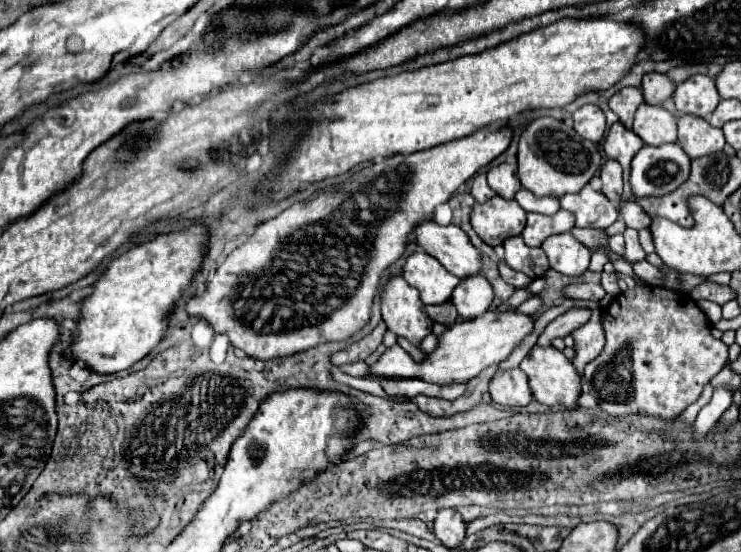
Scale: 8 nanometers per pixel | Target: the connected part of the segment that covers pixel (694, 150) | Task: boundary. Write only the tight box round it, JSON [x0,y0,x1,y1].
[679,115,725,157]

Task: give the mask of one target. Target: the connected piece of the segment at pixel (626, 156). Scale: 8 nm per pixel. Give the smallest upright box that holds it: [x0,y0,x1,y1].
[603,121,643,179]

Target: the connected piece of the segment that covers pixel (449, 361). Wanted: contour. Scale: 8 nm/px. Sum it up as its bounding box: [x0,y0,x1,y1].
[371,307,535,385]

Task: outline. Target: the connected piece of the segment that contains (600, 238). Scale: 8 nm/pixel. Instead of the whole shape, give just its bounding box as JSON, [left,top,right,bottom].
[573,227,625,261]

